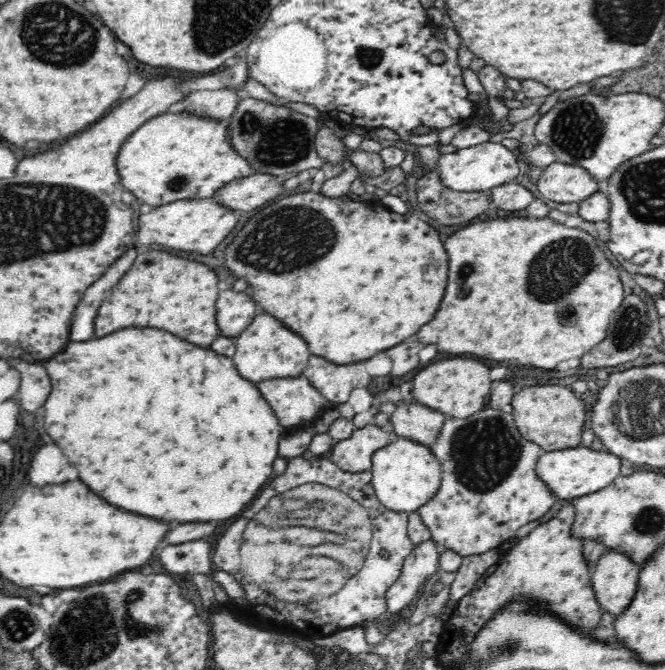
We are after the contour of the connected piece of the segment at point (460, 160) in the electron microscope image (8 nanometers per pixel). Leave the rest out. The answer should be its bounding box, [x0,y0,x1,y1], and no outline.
[436,141,519,192]

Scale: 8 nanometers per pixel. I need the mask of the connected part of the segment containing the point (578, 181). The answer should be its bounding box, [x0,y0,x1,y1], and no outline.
[537,162,598,203]

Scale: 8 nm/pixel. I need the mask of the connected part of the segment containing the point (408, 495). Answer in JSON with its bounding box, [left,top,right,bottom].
[371,437,442,512]

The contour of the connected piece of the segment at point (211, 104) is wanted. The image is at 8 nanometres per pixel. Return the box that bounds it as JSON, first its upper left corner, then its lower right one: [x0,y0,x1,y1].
[167,87,242,120]

